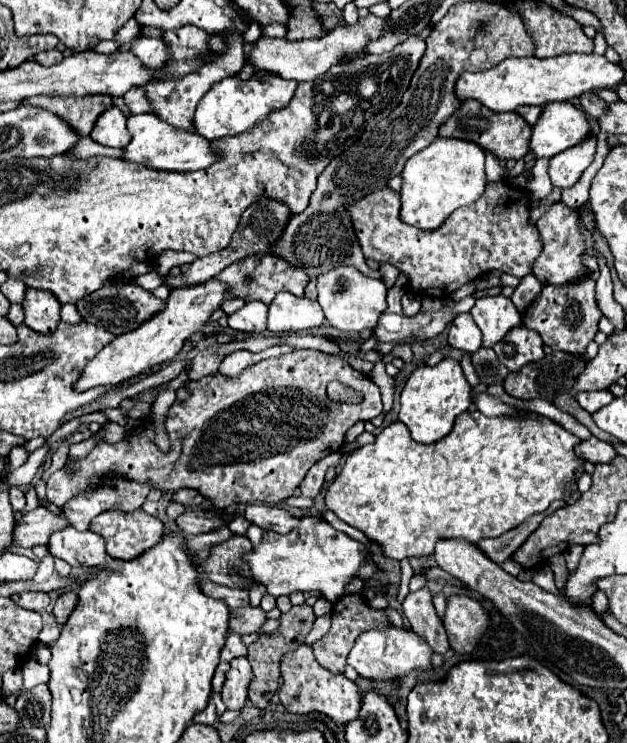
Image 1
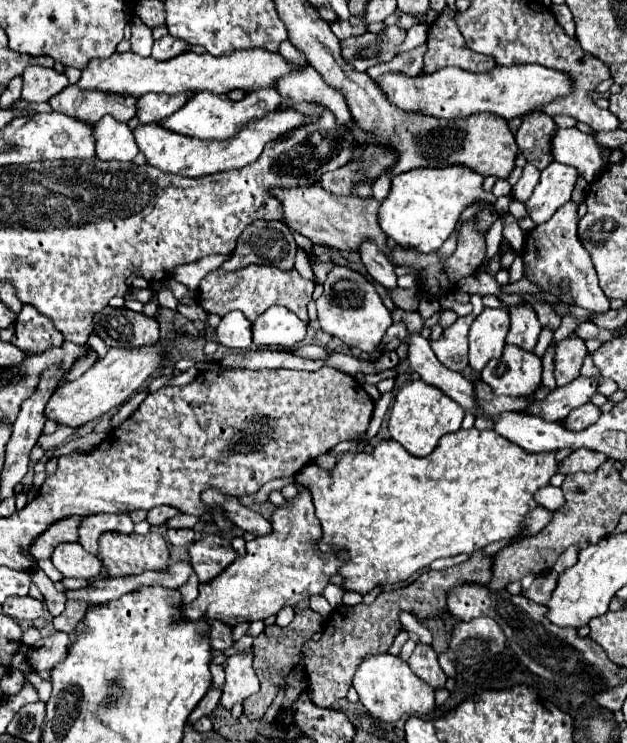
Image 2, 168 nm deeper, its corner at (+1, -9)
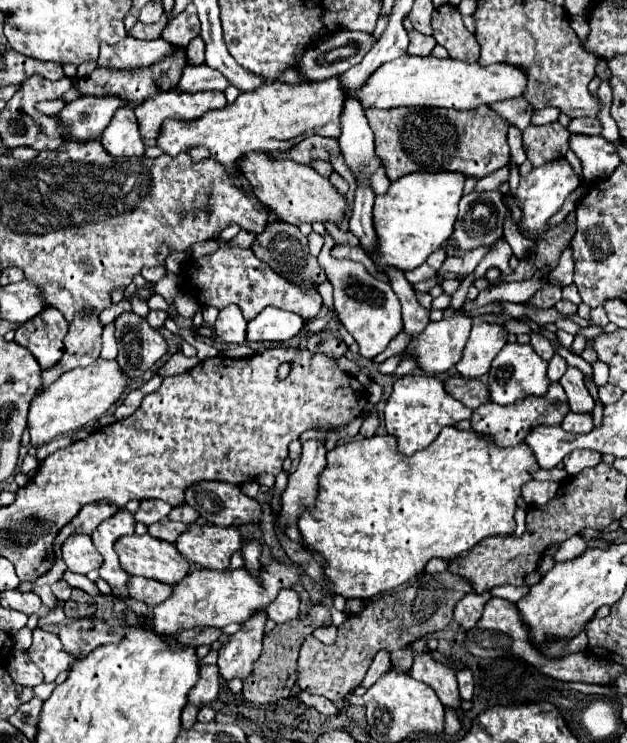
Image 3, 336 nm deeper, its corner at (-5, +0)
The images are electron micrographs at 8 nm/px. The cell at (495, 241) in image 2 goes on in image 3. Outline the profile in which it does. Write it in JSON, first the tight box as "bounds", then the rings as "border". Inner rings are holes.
{"bounds":[407,316,471,374],"border":[[[463,316],[429,322],[423,334],[409,344],[407,354],[415,356],[427,374],[447,372],[461,360],[469,332],[471,320]]]}

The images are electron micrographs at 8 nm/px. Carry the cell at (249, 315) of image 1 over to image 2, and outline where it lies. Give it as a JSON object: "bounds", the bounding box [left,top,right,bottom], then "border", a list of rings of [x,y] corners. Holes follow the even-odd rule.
{"bounds":[215,311,251,349],"border":[[[241,311],[227,313],[215,329],[219,343],[229,349],[249,349],[251,347],[251,323]]]}

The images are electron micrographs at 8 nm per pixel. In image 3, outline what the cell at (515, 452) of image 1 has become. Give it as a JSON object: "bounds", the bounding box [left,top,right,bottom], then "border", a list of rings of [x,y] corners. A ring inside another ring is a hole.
{"bounds":[297,426,539,598],"border":[[[453,426],[443,428],[439,432],[439,436],[431,442],[429,448],[425,448],[425,450],[421,450],[413,456],[405,456],[405,454],[399,452],[395,436],[371,436],[371,438],[351,440],[351,442],[341,444],[335,450],[327,452],[327,466],[325,466],[325,470],[321,472],[321,478],[319,478],[321,482],[319,482],[319,496],[317,496],[315,510],[309,516],[301,516],[297,526],[299,526],[299,532],[305,540],[305,544],[325,556],[325,560],[327,560],[325,576],[335,584],[337,594],[341,594],[345,598],[373,598],[381,592],[393,590],[393,588],[409,582],[411,578],[415,578],[431,558],[453,558],[459,552],[471,550],[481,538],[513,532],[517,528],[513,516],[515,516],[515,510],[517,510],[517,500],[521,498],[521,486],[527,484],[529,480],[533,480],[531,472],[537,470],[537,468],[539,468],[539,464],[535,460],[535,454],[531,452],[531,448],[527,448],[525,442],[503,448],[503,446],[495,444],[489,436],[477,434],[475,430],[457,430]]]}

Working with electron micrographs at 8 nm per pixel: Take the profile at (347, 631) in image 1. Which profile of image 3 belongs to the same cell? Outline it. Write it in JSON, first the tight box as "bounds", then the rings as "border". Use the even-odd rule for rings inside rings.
{"bounds":[297,572,473,702],"border":[[[453,572],[425,574],[423,578],[415,580],[413,586],[407,586],[405,590],[389,596],[389,602],[387,598],[381,598],[365,606],[361,614],[351,614],[339,626],[335,644],[323,644],[313,634],[309,634],[301,646],[301,654],[297,660],[297,686],[301,686],[301,690],[309,694],[325,696],[331,702],[343,700],[363,682],[375,654],[381,648],[393,652],[417,638],[443,630],[453,618],[455,604],[461,600],[461,596],[465,596],[471,590],[473,584],[465,578],[455,576]],[[419,590],[421,590],[421,600],[419,600]],[[385,606],[395,606],[397,612],[395,620],[383,618]]]}

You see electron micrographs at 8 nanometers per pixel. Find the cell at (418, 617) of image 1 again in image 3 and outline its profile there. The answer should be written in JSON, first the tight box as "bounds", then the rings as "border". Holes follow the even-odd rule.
{"bounds":[409,650,461,714],"border":[[[431,650],[415,654],[415,660],[413,660],[413,666],[411,666],[409,674],[415,680],[421,680],[421,682],[429,684],[435,690],[435,694],[439,696],[439,700],[443,702],[443,706],[453,706],[461,714],[461,706],[459,706],[461,700],[459,700],[455,672],[453,672],[453,668],[435,660],[431,656]]]}

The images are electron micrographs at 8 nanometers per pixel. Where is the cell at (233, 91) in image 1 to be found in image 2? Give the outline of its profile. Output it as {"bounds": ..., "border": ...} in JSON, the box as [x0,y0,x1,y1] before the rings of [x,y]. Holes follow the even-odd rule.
{"bounds":[157,89,281,141],"border":[[[261,89],[261,91],[247,93],[241,101],[231,101],[227,95],[217,97],[213,93],[197,93],[177,113],[173,113],[173,115],[165,117],[165,121],[157,121],[157,123],[161,123],[169,131],[175,131],[181,135],[207,139],[207,141],[223,141],[223,139],[229,139],[231,135],[235,135],[247,121],[259,119],[265,113],[277,109],[279,103],[281,103],[281,97],[275,89]]]}

